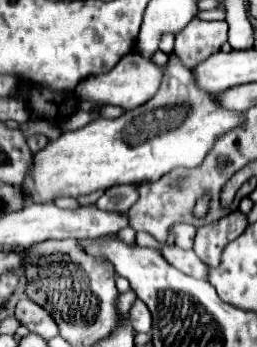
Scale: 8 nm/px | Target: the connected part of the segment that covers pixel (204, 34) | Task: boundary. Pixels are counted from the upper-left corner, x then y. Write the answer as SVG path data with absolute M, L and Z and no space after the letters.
M193 19L185 31L175 37L175 57L187 67L195 69L207 57L217 53L227 41L225 21L201 21Z

